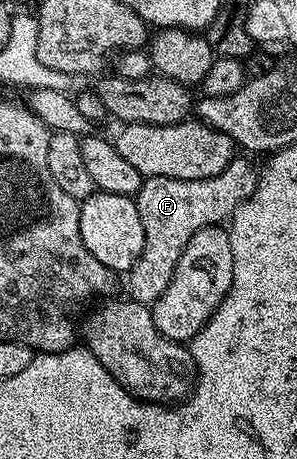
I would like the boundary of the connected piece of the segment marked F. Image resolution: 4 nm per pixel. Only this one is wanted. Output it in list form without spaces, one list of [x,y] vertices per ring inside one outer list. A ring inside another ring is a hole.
[[[235,158],[227,170],[206,180],[176,180],[162,176],[142,179],[135,199],[139,218],[143,222],[145,241],[135,266],[127,273],[128,299],[135,304],[152,306],[159,294],[167,290],[171,274],[175,274],[175,266],[187,242],[191,242],[199,229],[228,221],[237,207],[256,190],[258,175],[258,169],[255,164],[253,168],[251,161]]]

